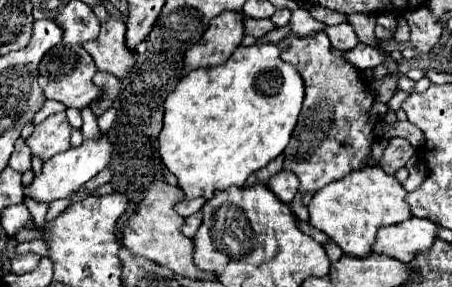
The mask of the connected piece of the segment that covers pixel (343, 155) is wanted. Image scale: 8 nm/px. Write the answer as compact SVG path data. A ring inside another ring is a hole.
M324 31L312 37L288 35L278 43L278 49L280 59L294 65L304 79L304 103L298 125L284 149L284 169L298 175L302 193L316 193L324 185L348 175L352 169L364 167L366 155L374 143L372 135L366 137L366 121L374 95L362 81L360 71L332 51Z

